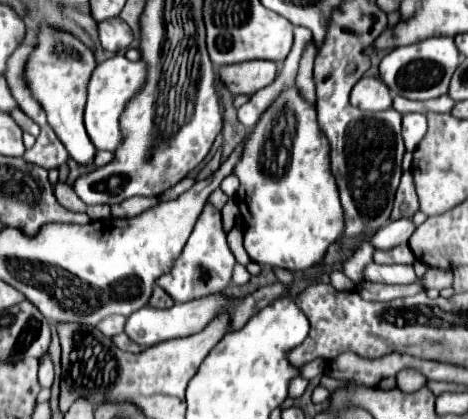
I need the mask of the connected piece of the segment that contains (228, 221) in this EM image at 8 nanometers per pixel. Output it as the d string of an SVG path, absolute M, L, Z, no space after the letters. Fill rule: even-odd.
M229 200L229 202L227 202L227 206L221 210L221 214L223 214L223 230L225 230L225 232L229 232L229 230L233 228L237 212L239 212L239 210L237 210L237 206L235 206L235 202L233 202L233 200Z

